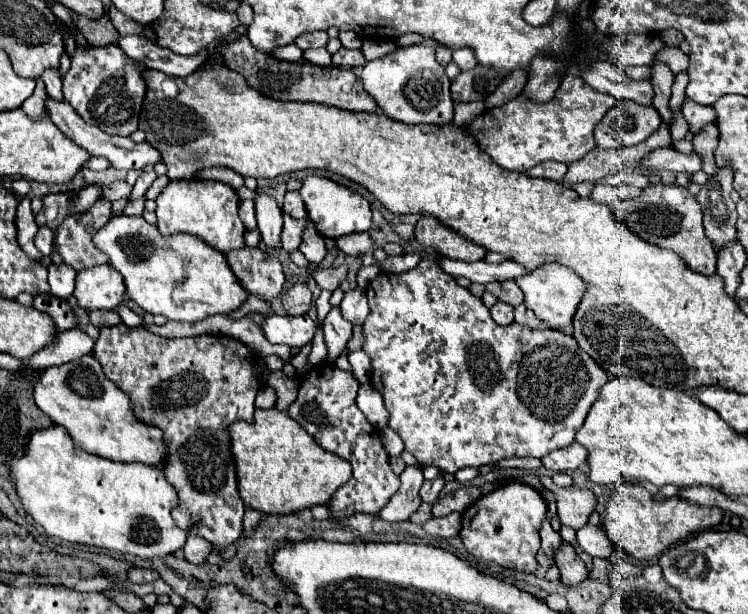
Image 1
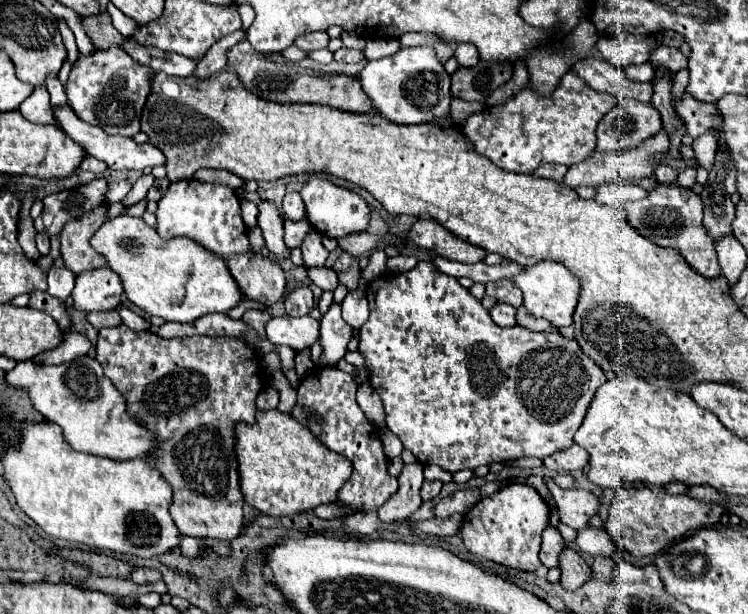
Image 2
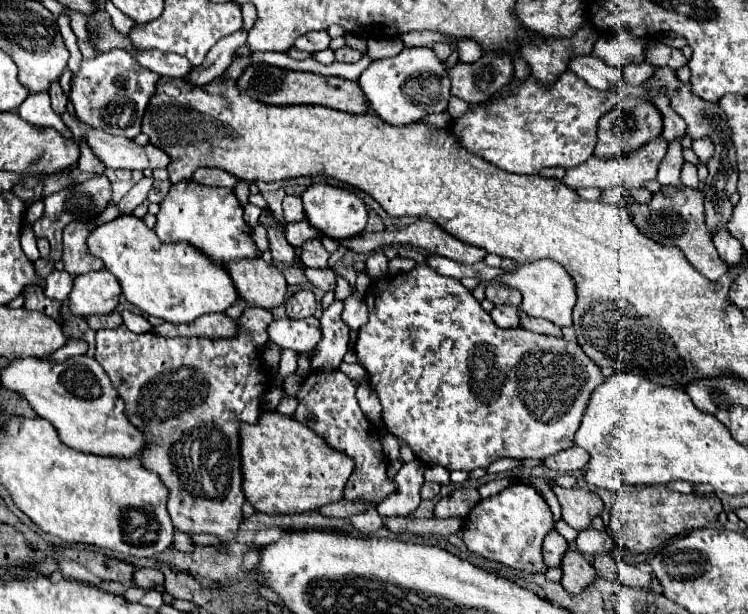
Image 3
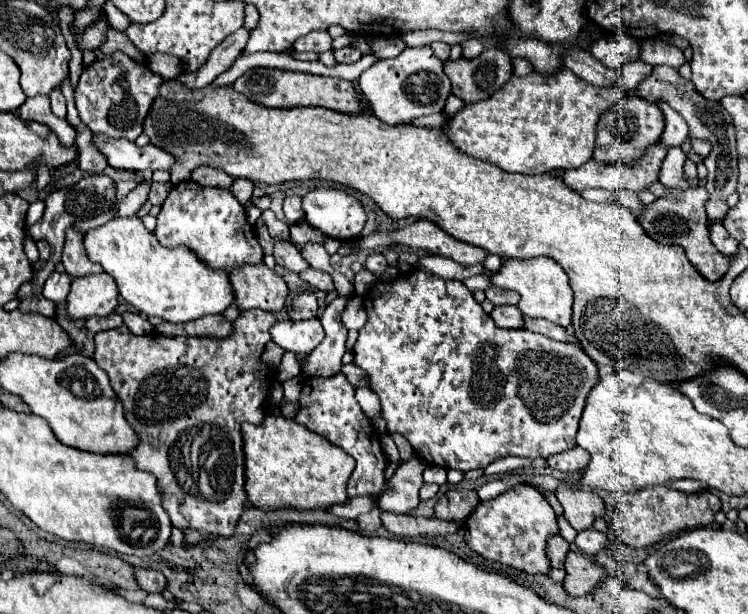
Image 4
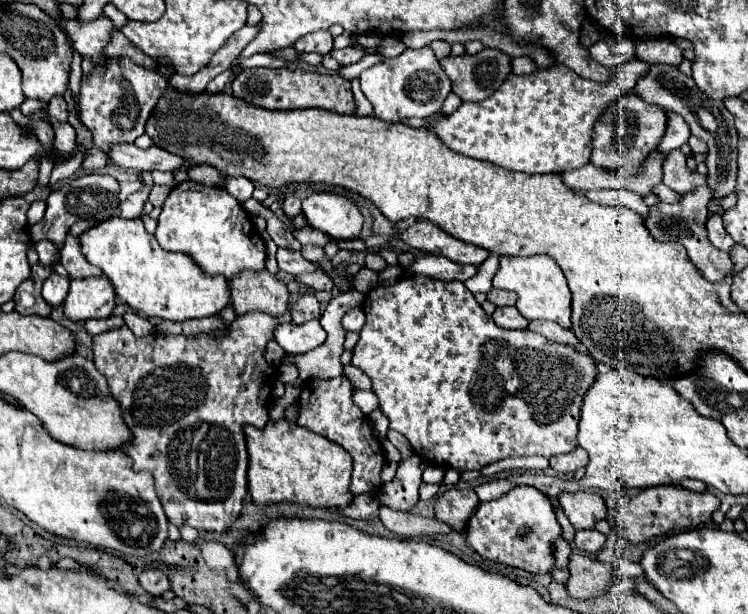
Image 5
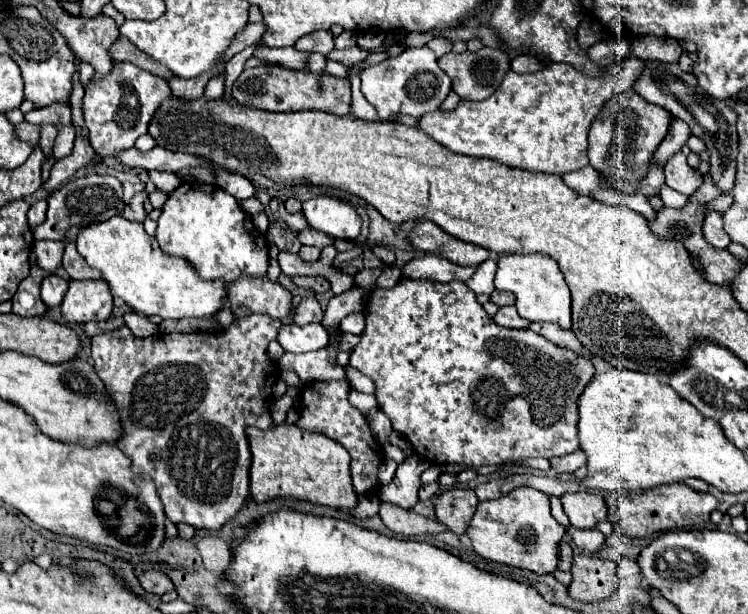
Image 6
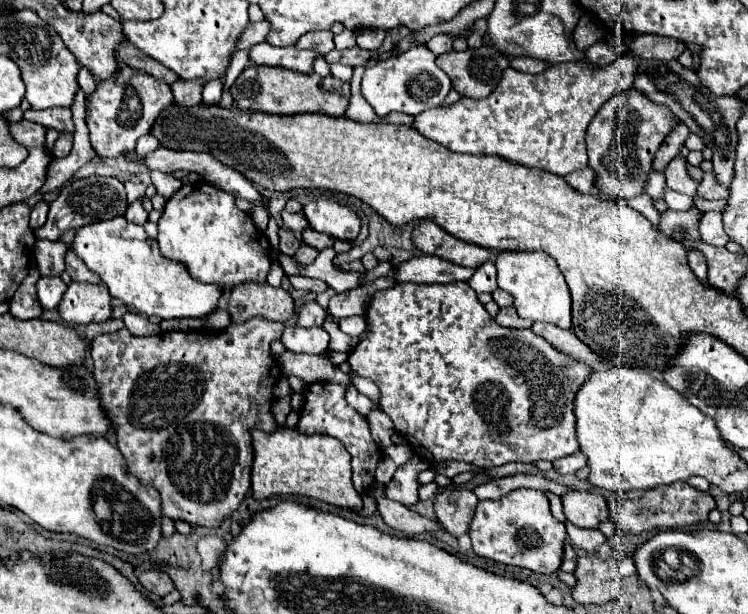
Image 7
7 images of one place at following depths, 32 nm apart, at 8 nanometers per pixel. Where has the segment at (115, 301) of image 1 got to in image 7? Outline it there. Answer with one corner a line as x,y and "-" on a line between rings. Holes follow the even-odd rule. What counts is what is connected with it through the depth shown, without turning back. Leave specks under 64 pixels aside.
72,282
58,306
60,316
68,324
104,322
112,314
110,292
104,284
76,284

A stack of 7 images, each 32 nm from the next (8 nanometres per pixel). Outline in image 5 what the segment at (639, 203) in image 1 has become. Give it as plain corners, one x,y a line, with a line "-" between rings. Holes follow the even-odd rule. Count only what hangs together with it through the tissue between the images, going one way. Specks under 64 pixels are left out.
698,186
688,194
680,194
680,202
668,204
668,202
658,202
656,206
650,208
648,216
644,218
644,224
648,228
648,232
660,240
660,242
678,242
688,250
688,258
692,260
692,264
702,272
702,276
710,282
720,282
724,280
730,270
732,270
732,260
730,254
724,254
722,250
714,248
704,232
704,222
708,220
708,210
706,204
712,198
712,190
706,186

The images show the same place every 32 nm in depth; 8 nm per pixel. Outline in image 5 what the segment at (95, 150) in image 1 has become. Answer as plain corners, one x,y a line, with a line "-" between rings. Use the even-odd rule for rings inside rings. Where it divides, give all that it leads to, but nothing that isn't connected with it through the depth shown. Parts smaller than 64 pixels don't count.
116,144
116,148
108,148
108,158
112,160
114,166
126,168
126,170
174,170
184,164
180,156
170,154
158,146
150,148
138,148
134,144

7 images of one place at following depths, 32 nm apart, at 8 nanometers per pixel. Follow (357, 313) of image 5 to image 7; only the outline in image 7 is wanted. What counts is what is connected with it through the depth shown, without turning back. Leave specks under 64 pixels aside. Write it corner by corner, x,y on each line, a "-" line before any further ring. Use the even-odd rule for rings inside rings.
350,316
350,318
340,320
340,330
350,336
360,336
364,332
364,328
366,328
364,316

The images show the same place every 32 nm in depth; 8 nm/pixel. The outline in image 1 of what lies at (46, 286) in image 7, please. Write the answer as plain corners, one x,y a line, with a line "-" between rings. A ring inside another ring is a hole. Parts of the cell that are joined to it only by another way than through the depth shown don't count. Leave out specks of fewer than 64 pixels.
50,264
48,268
48,284
52,288
52,294
56,298
70,298
72,292
74,292
74,278
76,278
76,272
74,268
68,268
68,264

